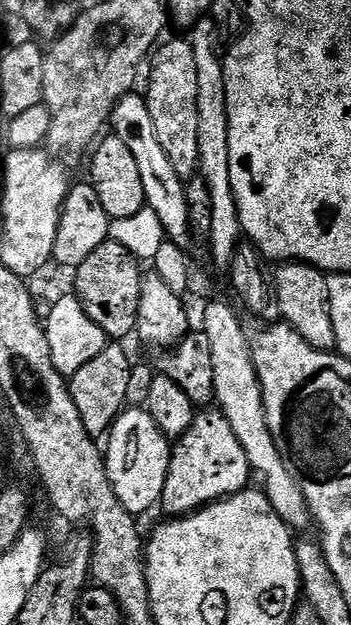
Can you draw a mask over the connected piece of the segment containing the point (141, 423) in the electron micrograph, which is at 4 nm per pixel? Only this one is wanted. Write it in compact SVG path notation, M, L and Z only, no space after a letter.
M128 407L115 420L105 443L107 477L125 510L140 514L149 511L154 504L156 507L163 499L172 449L157 422L153 422L153 418L143 408Z

